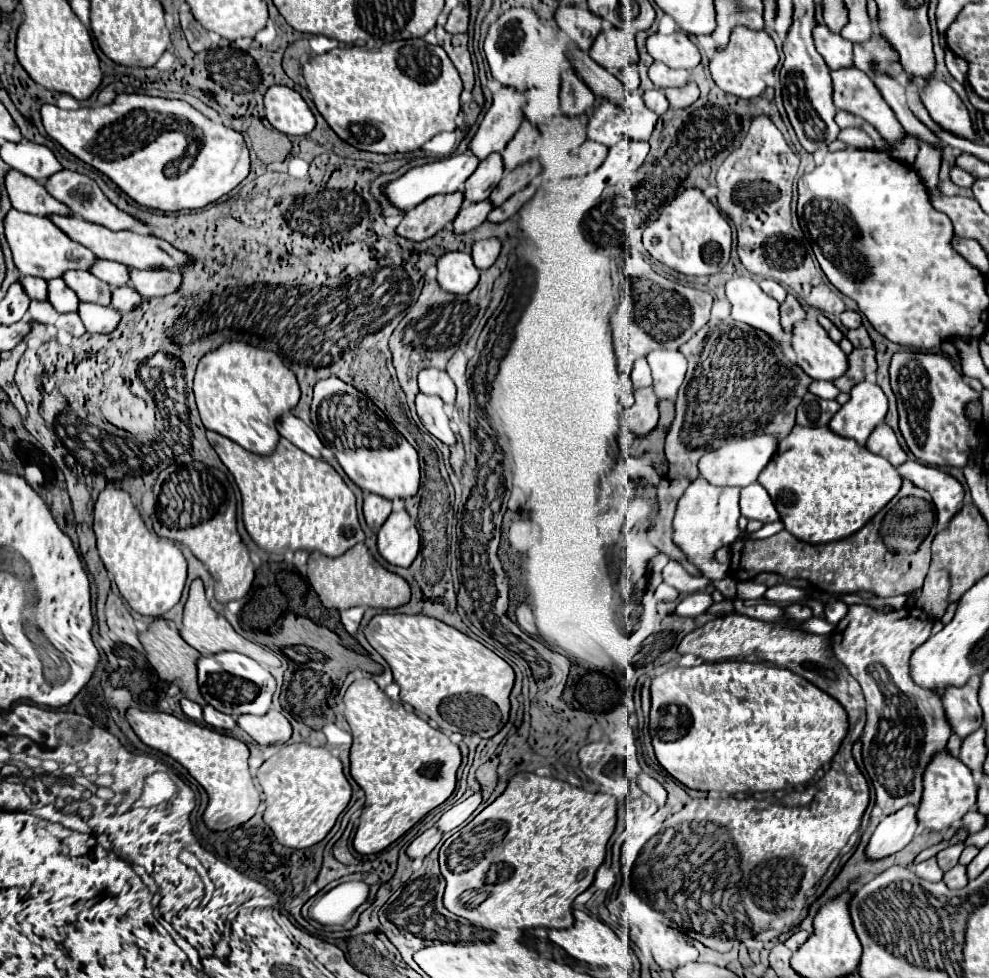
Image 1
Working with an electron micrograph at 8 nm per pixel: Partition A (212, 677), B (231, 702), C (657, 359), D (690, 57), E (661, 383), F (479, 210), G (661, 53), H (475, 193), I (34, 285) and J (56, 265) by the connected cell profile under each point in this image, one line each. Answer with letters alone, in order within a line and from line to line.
A B
C E
D G
F
H
I
J

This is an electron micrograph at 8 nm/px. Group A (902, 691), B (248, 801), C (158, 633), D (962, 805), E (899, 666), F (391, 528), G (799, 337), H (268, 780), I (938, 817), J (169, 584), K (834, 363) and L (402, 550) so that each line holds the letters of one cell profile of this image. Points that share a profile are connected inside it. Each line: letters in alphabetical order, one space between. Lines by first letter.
A E
B
C
D I
F L
G K
H
J

